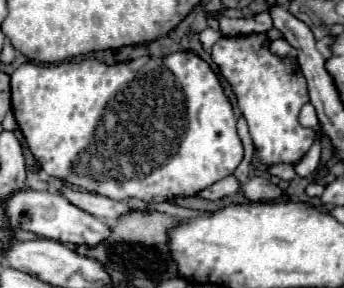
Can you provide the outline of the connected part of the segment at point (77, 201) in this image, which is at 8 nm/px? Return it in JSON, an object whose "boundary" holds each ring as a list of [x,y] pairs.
{"boundary":[[[45,178],[49,182],[49,190],[51,192],[61,192],[71,204],[83,208],[85,212],[91,212],[93,216],[97,216],[99,220],[103,220],[105,224],[113,226],[117,224],[117,220],[121,216],[125,216],[127,212],[131,212],[131,208],[125,202],[117,202],[99,194],[91,194],[91,192],[77,192],[77,190],[69,190],[63,186],[61,180],[57,178]]]}

